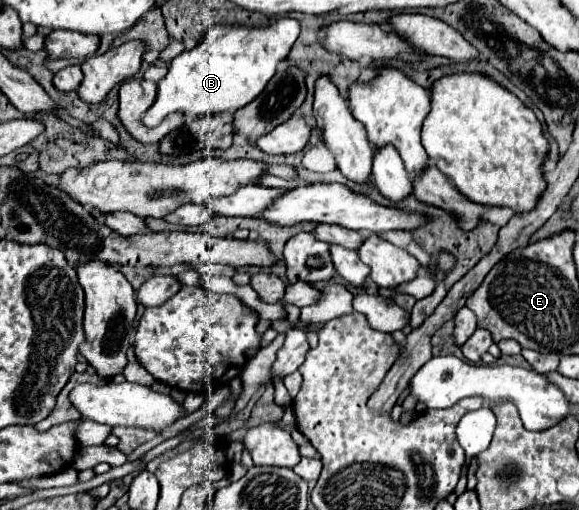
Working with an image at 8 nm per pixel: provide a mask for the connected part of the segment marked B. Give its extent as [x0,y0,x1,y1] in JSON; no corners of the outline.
[143,16,299,126]

